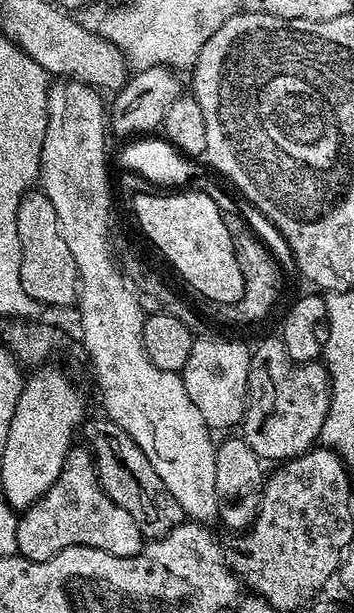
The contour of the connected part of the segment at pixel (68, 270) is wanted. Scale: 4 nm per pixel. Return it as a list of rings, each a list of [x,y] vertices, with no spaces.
[[[27,191],[22,196],[20,207],[16,211],[16,235],[20,235],[20,247],[22,248],[20,283],[27,295],[42,307],[46,307],[46,305],[73,306],[78,300],[76,259],[72,259],[72,251],[68,251],[68,243],[64,243],[64,235],[60,235],[60,223],[56,219],[56,207],[52,207],[52,199],[48,199],[46,193]]]

